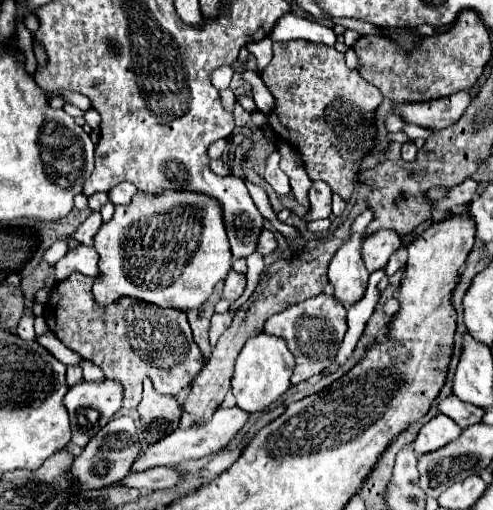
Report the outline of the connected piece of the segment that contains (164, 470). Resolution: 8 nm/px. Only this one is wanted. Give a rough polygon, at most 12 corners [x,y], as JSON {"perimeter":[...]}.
{"perimeter":[[172,467],[130,473],[114,485],[156,491],[180,481]]}

